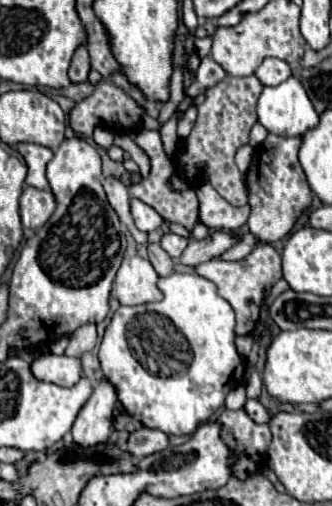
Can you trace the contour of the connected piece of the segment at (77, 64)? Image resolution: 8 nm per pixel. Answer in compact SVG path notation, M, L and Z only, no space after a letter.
M80 44L72 56L72 64L68 70L68 76L72 82L84 82L88 80L88 72L90 72L90 58L88 58L88 50L84 44Z

